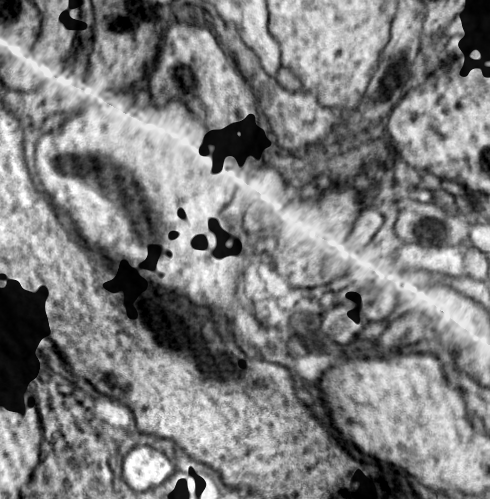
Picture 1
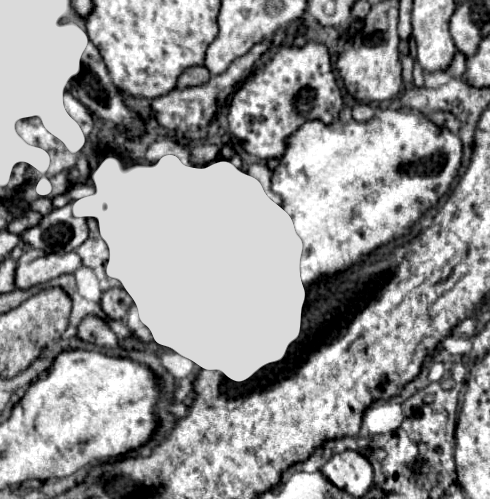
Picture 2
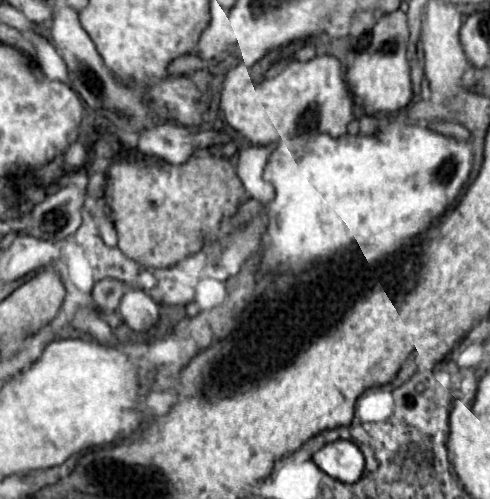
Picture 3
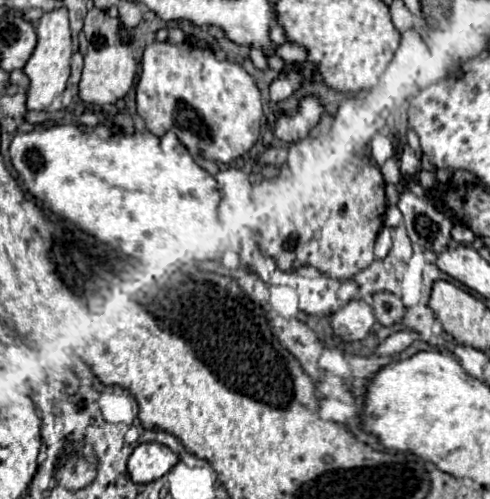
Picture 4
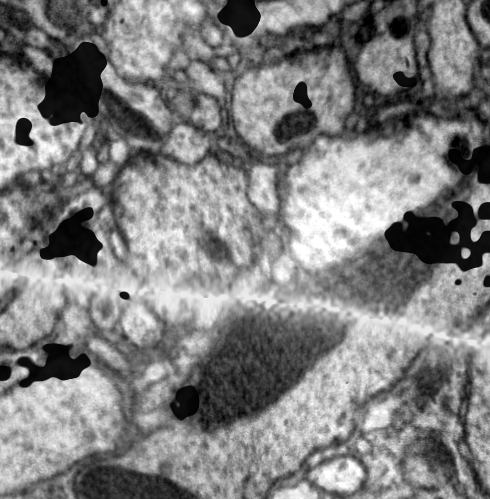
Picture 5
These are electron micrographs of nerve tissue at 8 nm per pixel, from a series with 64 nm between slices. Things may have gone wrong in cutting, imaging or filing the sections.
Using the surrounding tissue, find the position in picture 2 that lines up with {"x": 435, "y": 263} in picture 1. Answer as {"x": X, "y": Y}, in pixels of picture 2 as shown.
{"x": 48, "y": 272}

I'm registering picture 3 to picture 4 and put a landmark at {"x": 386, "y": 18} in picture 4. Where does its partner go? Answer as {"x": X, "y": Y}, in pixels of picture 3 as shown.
{"x": 95, "y": 2}

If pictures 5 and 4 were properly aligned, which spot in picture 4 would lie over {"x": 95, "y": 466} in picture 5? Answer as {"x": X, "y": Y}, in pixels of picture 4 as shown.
{"x": 408, "y": 462}

